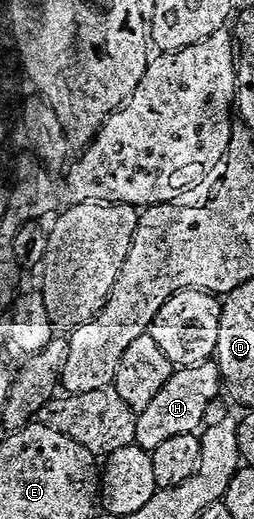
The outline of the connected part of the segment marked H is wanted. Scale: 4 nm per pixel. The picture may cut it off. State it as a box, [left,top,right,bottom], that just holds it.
[133,361,222,453]

